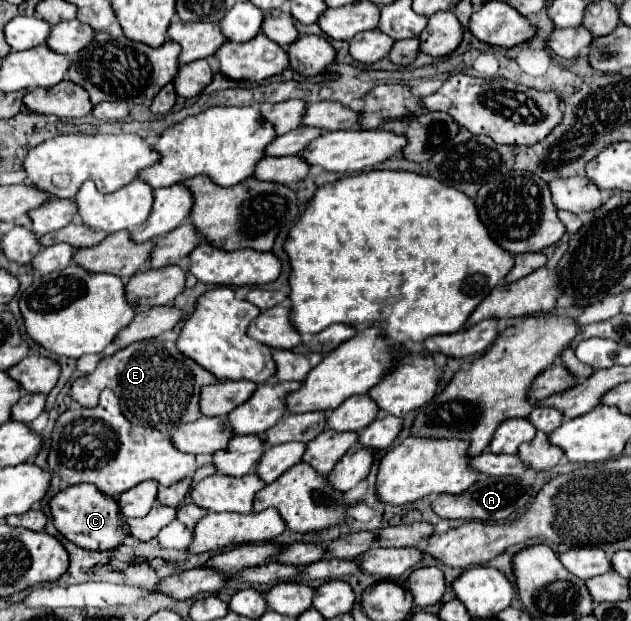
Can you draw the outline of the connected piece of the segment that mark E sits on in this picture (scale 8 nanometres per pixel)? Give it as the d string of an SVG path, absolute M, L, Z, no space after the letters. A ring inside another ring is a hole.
M146 339L100 359L98 367L90 375L78 377L72 383L70 395L82 407L96 407L100 391L108 387L118 395L122 413L124 417L128 417L128 421L170 433L170 429L174 429L178 423L190 423L200 417L200 389L216 381L218 379L212 373L208 373L194 361L180 357L172 341Z

